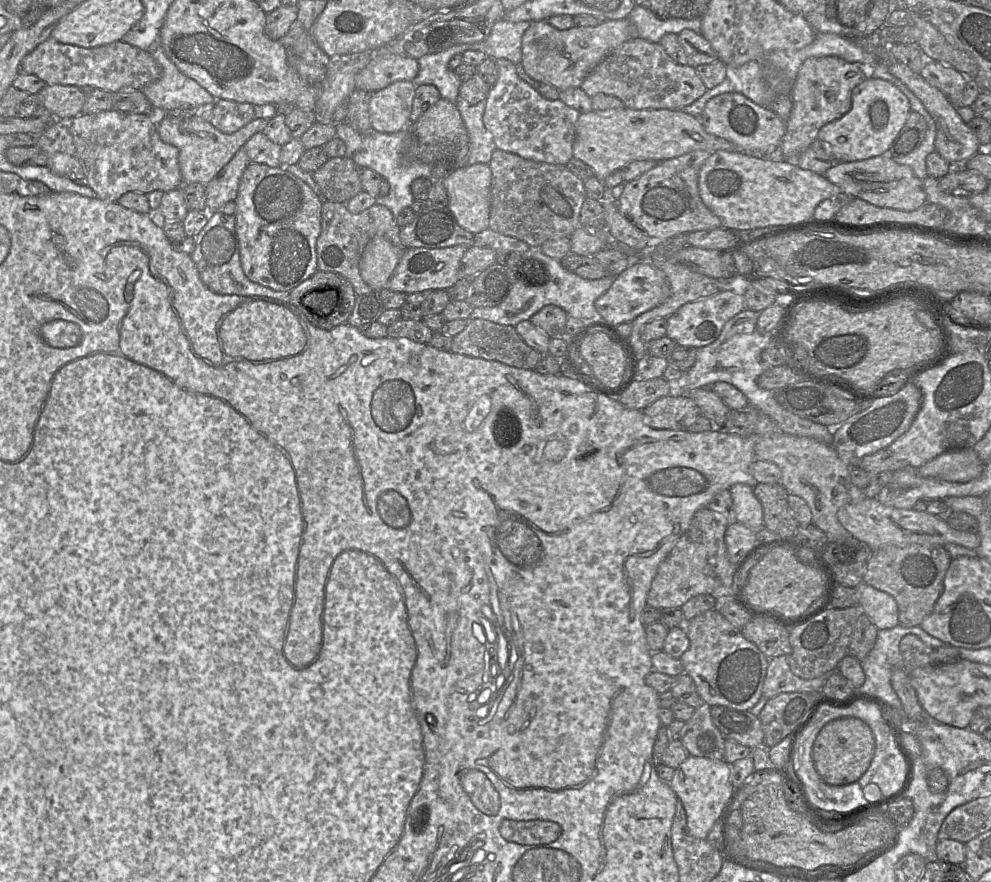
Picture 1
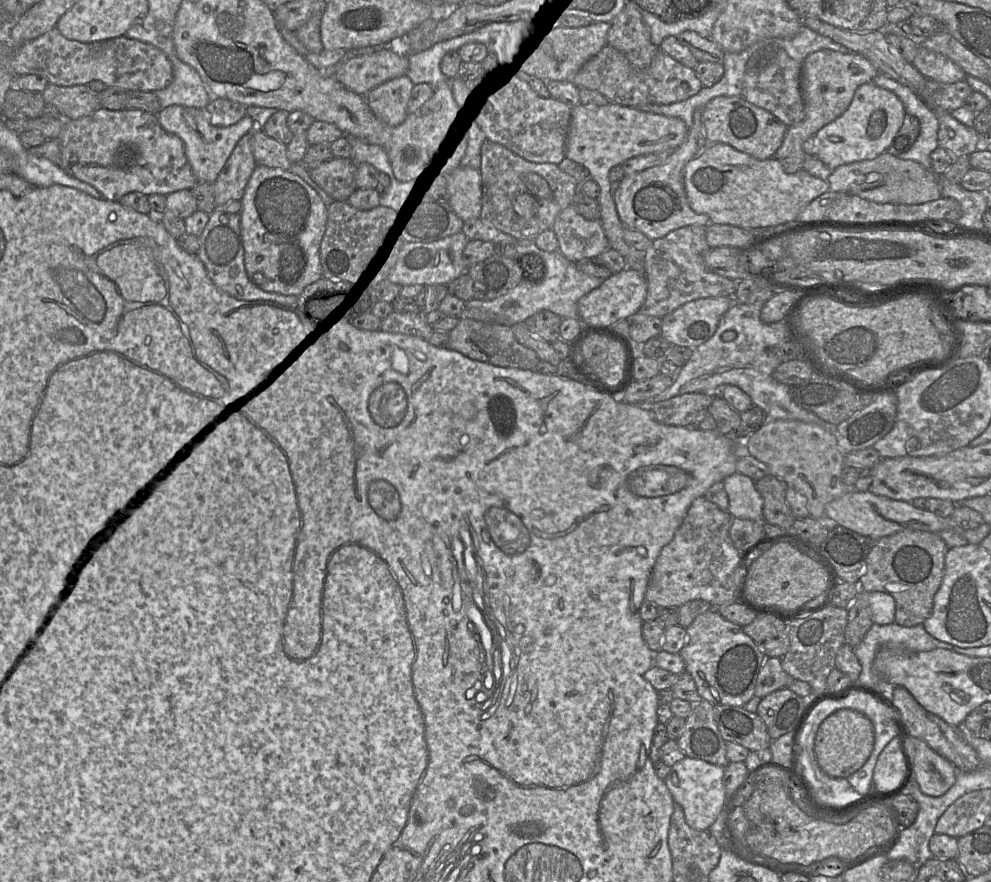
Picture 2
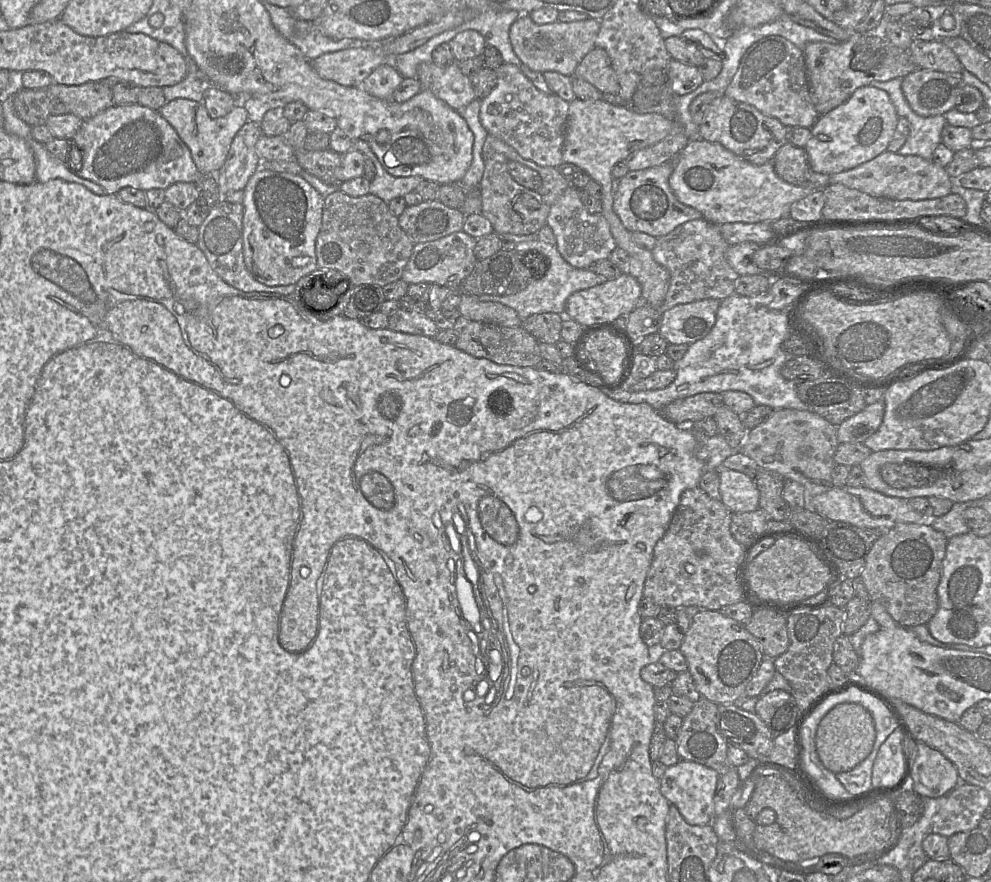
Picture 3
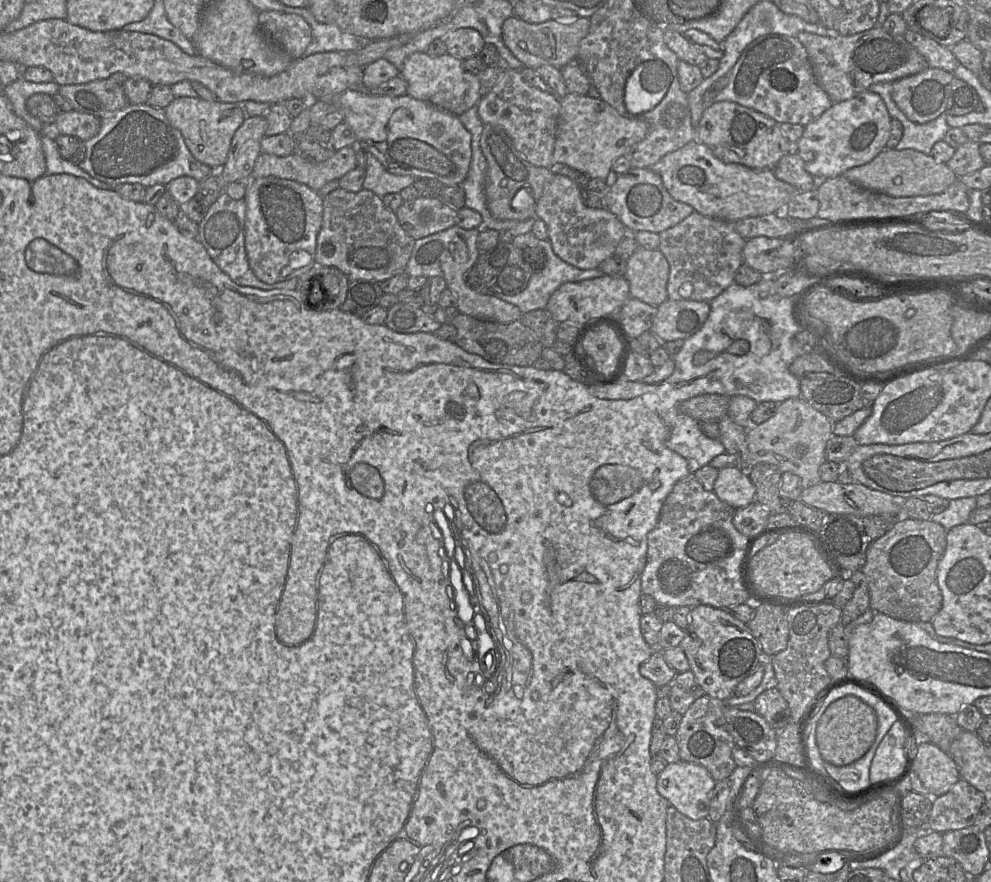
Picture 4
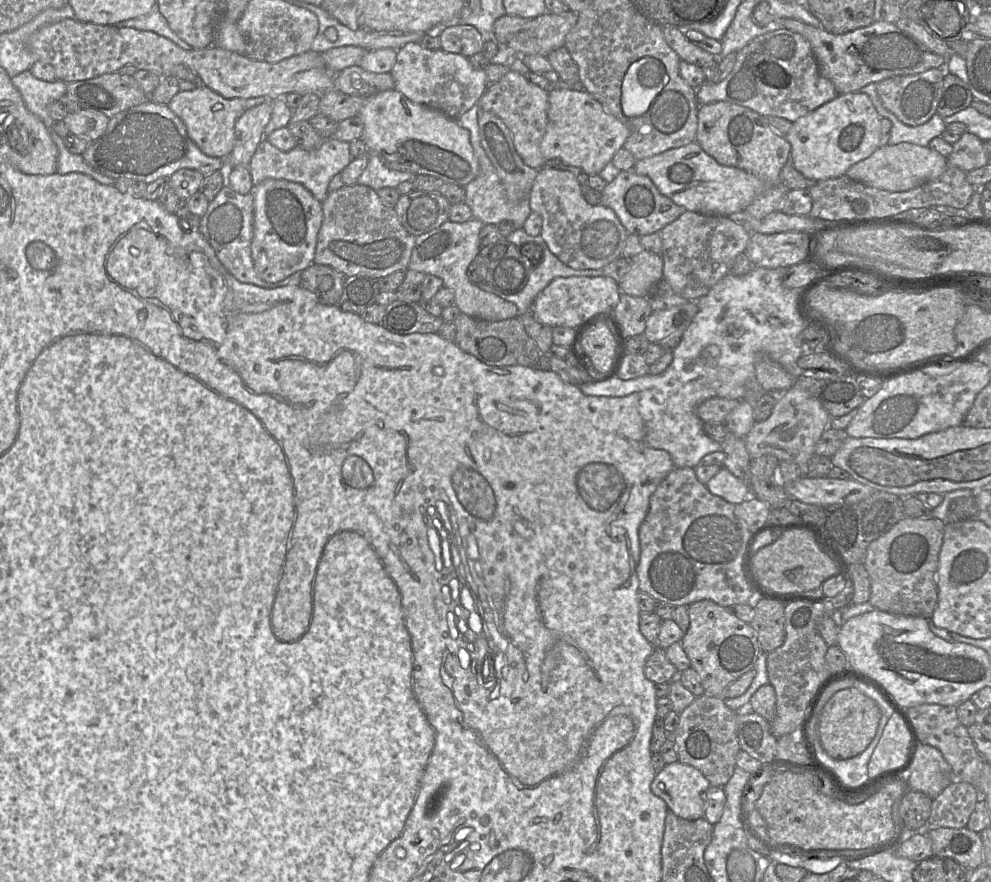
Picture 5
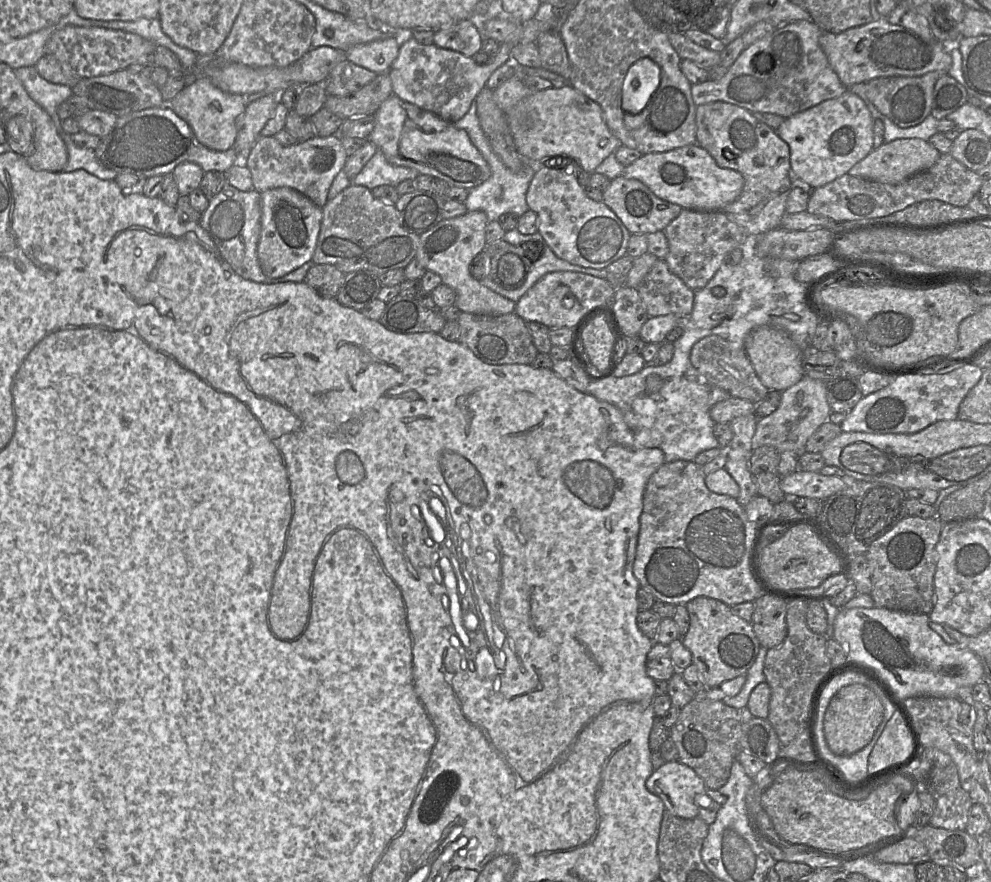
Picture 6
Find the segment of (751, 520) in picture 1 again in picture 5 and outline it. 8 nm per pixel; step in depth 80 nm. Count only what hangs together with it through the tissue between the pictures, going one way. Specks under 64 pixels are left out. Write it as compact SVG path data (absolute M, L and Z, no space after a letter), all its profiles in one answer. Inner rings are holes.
M727 468L721 470L707 483L707 489L734 505L741 504L751 496L750 485L734 476Z

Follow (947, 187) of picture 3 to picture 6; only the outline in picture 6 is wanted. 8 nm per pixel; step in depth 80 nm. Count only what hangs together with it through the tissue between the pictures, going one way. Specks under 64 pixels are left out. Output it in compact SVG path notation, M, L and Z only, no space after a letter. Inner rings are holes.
M918 138L896 139L873 149L865 158L856 163L848 174L875 182L897 184L916 173L930 168L941 153L928 141Z

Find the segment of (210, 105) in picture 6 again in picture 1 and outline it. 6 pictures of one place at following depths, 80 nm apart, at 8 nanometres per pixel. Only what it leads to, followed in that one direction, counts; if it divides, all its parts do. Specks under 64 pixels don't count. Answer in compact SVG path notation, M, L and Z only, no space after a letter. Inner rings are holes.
M194 109L160 113L157 116L157 132L162 141L175 146L178 151L182 185L207 184L231 160L235 153L255 133L262 132L269 119L254 118L234 133L226 134L215 128L207 119L194 115Z

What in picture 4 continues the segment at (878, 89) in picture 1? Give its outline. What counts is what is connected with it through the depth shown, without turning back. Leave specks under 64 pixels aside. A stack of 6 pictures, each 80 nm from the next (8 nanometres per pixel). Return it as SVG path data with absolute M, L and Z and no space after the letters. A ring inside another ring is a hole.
M866 90L850 99L833 103L818 118L804 126L802 137L794 144L795 151L803 160L804 168L811 176L827 178L841 176L848 169L870 162L884 150L890 137L891 120L892 117L881 96Z

